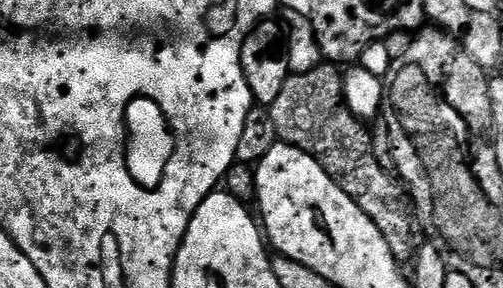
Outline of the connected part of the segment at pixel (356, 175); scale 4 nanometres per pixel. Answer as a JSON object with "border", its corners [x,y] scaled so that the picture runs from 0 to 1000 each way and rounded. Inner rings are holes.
{"border":[[[650,212],[612,247],[573,260],[559,323],[551,323],[551,351],[535,365],[543,434],[551,434],[557,486],[608,517],[638,556],[640,576],[660,611],[676,625],[700,622],[734,688],[748,691],[773,743],[785,747],[793,733],[795,639],[771,583],[753,569],[744,538],[740,458],[726,438],[724,417],[686,365],[684,264],[680,243],[674,250],[670,236],[656,233]]]}

